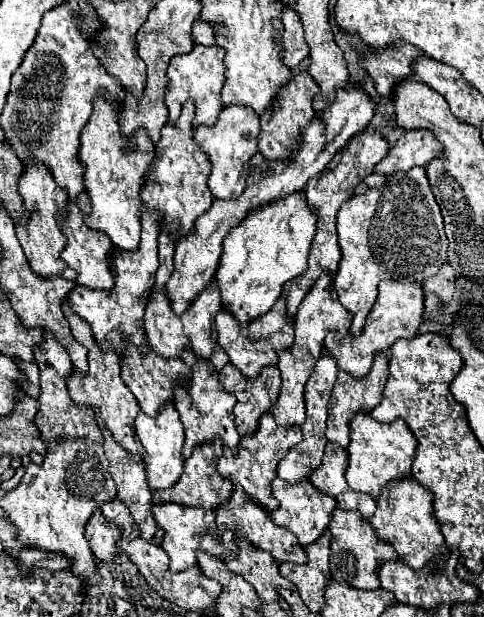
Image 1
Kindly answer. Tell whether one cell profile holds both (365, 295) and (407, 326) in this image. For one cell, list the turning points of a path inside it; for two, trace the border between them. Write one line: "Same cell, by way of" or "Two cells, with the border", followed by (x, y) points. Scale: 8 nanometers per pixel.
Two cells, with the border (349, 333), (354, 337), (361, 335), (367, 316), (375, 305), (378, 296), (378, 285), (382, 281), (389, 279), (423, 283)

